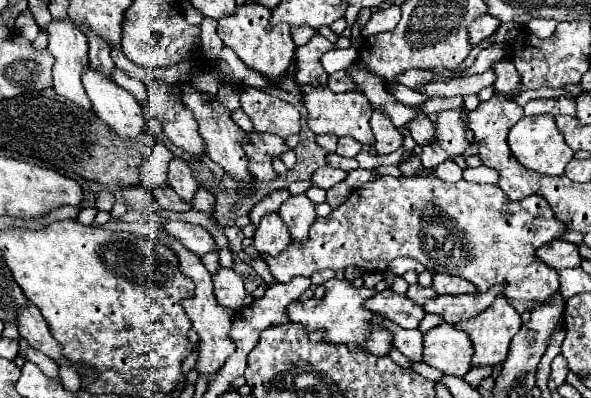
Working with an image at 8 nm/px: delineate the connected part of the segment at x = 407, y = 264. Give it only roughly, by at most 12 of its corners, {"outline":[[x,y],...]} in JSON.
{"outline":[[395,258],[389,272],[403,276],[407,270],[423,272],[423,264],[413,258]]}

